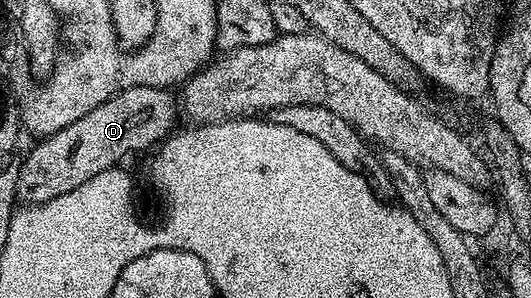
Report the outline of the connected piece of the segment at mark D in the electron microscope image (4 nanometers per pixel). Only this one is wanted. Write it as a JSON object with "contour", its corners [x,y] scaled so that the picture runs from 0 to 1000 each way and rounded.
{"contour":[[[260,289],[230,302],[192,342],[192,356],[177,356],[162,396],[147,396],[147,409],[124,423],[107,456],[77,466],[38,554],[34,631],[41,658],[45,644],[47,674],[98,671],[177,597],[177,584],[220,560],[232,523],[247,527],[258,507],[254,497],[269,477],[271,456],[299,473],[301,443],[313,440],[335,393],[335,336],[324,319],[313,295]]]}

